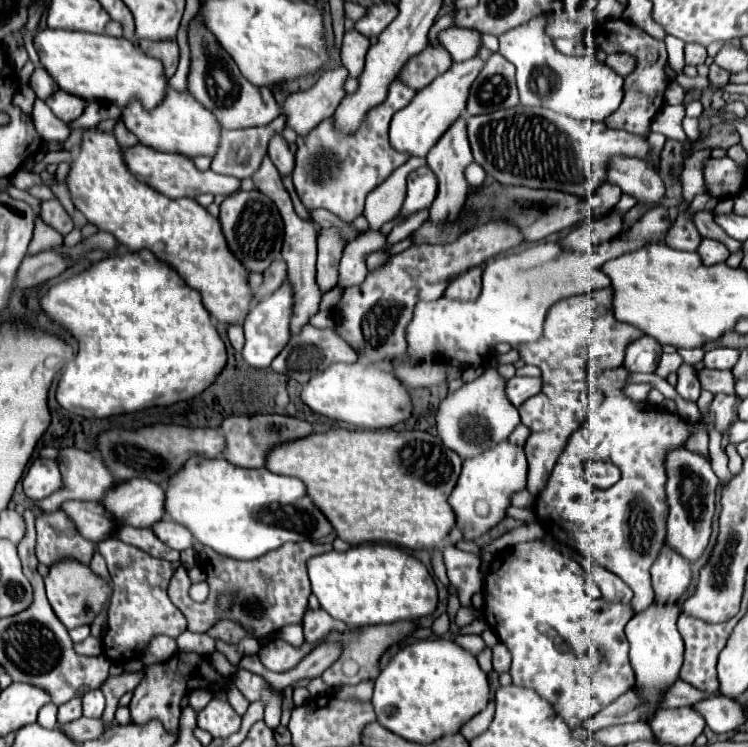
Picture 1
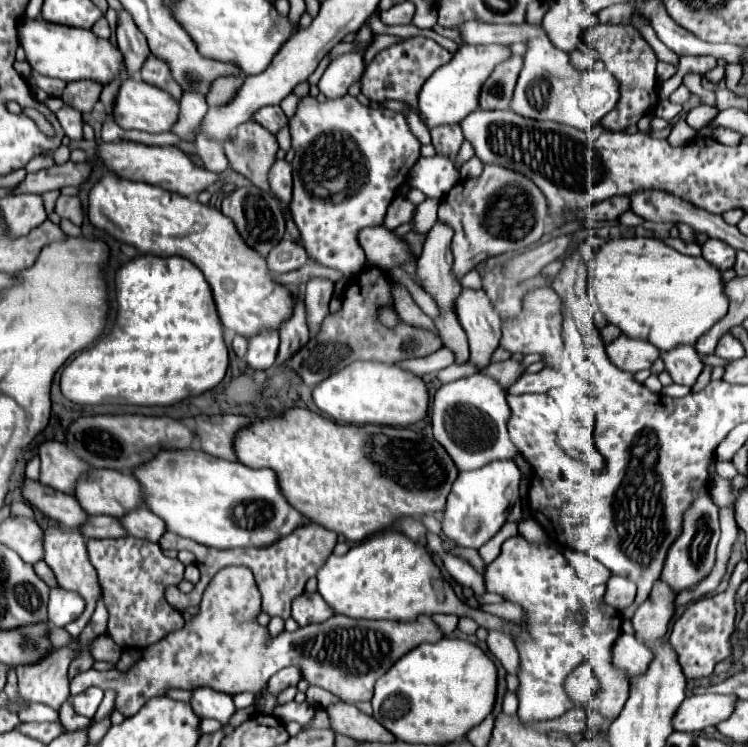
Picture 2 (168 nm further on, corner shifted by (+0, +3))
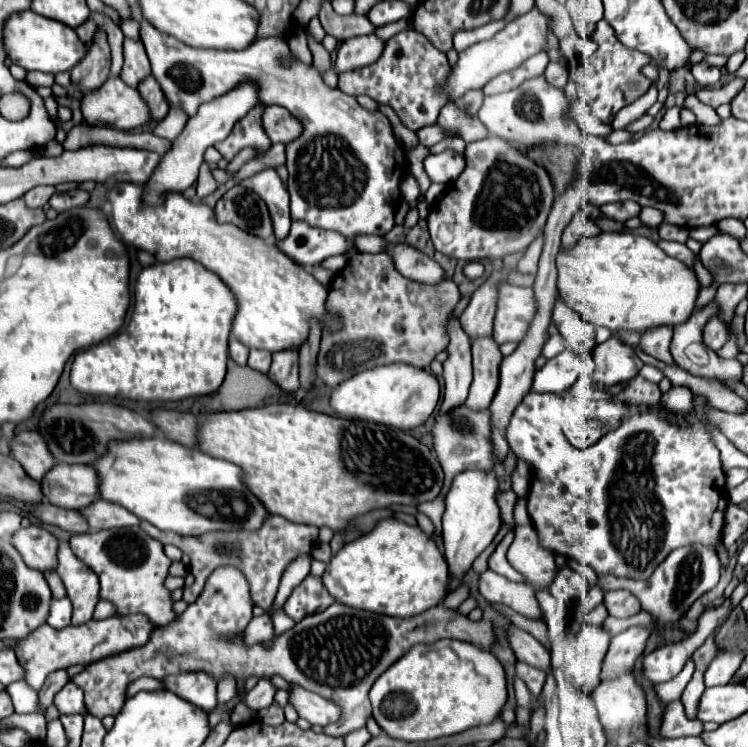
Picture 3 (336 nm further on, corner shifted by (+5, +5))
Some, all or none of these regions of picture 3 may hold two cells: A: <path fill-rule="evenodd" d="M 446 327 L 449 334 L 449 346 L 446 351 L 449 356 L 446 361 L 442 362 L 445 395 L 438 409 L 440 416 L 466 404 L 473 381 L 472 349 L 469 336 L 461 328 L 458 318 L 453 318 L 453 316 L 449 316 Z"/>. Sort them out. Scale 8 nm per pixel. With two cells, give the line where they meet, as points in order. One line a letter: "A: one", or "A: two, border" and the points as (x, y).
A: one

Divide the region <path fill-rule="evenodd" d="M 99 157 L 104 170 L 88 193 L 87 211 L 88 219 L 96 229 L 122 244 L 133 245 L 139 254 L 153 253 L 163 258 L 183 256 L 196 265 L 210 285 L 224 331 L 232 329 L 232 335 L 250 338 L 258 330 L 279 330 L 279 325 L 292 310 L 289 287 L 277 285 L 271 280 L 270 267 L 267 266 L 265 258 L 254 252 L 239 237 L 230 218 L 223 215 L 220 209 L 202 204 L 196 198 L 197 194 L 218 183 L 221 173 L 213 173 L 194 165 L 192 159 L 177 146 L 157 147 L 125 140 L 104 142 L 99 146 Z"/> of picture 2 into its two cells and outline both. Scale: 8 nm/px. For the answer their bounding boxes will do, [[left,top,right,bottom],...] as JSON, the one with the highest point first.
[[99,140,221,197],[88,168,292,338]]

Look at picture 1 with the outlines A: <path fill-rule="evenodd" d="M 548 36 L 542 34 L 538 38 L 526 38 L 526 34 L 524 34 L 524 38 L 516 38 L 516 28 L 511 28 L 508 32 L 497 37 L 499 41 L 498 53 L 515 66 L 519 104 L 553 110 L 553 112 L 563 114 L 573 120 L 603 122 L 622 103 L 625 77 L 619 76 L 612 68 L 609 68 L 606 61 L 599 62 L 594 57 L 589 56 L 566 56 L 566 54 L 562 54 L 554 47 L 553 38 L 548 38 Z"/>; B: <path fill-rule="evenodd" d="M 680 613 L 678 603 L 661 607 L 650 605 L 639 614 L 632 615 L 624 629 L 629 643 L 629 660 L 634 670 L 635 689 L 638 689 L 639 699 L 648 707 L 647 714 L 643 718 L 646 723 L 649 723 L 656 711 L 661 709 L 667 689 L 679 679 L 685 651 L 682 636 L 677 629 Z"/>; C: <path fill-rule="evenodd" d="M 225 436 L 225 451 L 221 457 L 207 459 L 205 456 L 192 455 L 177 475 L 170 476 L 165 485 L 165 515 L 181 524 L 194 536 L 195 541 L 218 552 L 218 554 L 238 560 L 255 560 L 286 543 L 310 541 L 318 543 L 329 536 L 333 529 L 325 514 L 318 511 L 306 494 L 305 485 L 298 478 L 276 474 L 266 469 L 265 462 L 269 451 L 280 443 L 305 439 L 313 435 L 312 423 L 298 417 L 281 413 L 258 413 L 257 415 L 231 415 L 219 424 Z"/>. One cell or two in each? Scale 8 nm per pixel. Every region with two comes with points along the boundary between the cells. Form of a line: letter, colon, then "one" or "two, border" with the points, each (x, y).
A: one
B: one
C: two, border (221, 457), (240, 467), (264, 467)

